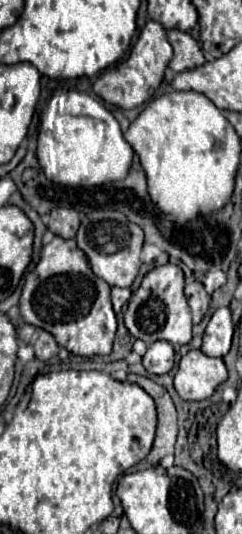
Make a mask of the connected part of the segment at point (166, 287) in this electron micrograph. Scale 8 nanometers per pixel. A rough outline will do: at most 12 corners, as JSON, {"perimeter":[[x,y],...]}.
{"perimeter":[[178,265],[154,267],[124,323],[146,345],[186,345],[192,313]]}

